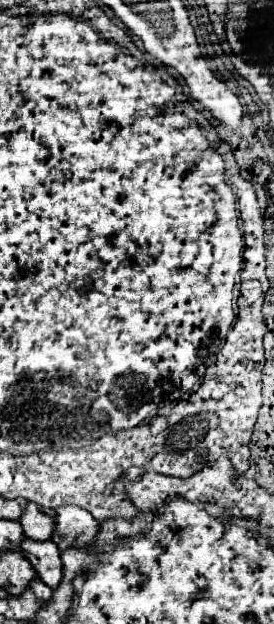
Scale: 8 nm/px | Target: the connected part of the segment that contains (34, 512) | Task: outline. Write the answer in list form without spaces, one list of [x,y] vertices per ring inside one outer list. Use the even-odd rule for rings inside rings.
[[[28,503],[24,515],[22,515],[22,529],[26,531],[26,537],[34,541],[48,541],[54,533],[54,509],[40,507],[36,503]]]

